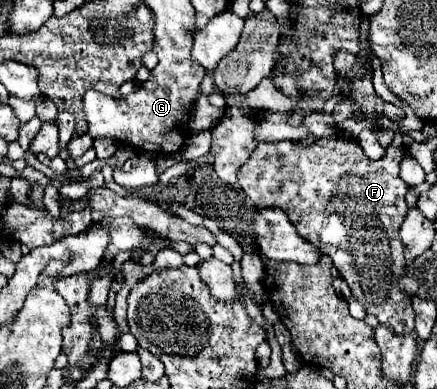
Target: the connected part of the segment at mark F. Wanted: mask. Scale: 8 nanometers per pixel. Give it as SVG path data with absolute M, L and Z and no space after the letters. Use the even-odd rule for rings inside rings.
M336 131L336 135L330 139L316 139L312 147L296 147L288 145L288 141L258 143L256 151L248 157L248 163L238 171L238 185L252 199L252 203L258 207L284 207L286 215L296 225L298 235L322 249L322 253L330 255L352 295L366 307L368 313L376 315L380 323L390 325L398 335L414 331L412 301L398 289L398 279L406 267L406 247L398 239L398 231L404 211L408 209L404 201L408 185L400 179L400 161L402 155L398 133L394 135L392 145L386 149L386 155L378 161L372 161L364 155L356 139L344 137L342 131Z

